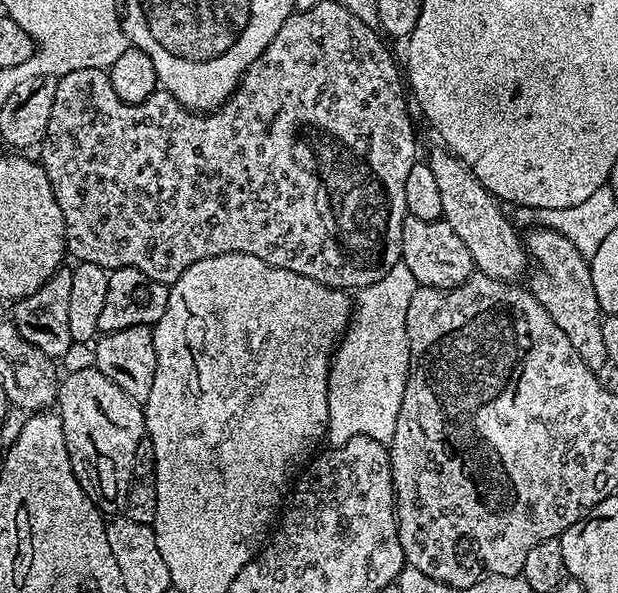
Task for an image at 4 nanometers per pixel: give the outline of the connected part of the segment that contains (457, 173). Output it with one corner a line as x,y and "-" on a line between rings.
437,149
428,157
428,165
432,168
432,176
436,176
436,189
444,203
442,218
450,225
452,232
456,232
460,240
464,240
468,252
472,252
475,271
484,276
499,278
501,282
521,279
518,277
527,273
526,262
528,266
523,235
507,215
506,218
502,215
503,207
499,199
484,189
480,180
474,178
474,173
449,150

